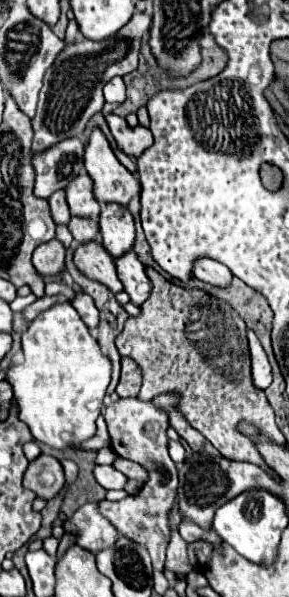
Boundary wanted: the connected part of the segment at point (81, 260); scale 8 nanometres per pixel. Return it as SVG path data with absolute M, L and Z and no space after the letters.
M95 240L95 242L81 244L73 254L73 262L81 274L85 274L91 280L105 284L113 294L123 290L123 284L117 278L115 262L107 254L107 250L103 250L101 242Z

